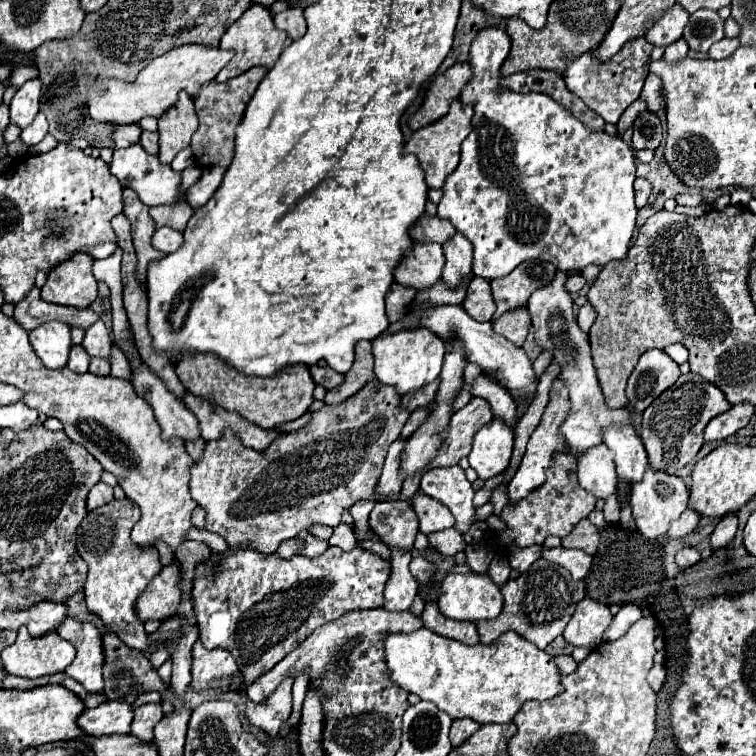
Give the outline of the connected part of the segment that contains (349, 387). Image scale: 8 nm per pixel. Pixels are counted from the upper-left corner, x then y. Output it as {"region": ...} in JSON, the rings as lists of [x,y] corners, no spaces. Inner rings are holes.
{"region":[[[356,342],[356,362],[352,364],[352,370],[344,374],[344,378],[346,380],[342,386],[326,392],[326,398],[324,398],[326,404],[344,402],[374,378],[374,358],[370,354],[370,342]]]}

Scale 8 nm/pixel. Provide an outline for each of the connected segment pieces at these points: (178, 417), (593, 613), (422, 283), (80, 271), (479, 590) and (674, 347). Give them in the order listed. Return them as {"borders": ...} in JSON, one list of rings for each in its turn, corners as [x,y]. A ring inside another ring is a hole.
{"borders":[[[[146,364],[132,370],[132,384],[134,392],[154,410],[154,416],[162,428],[162,438],[170,440],[172,436],[180,436],[182,440],[196,440],[200,436],[192,410],[188,410],[186,404],[180,402]]],[[[584,598],[578,602],[576,612],[572,614],[564,630],[564,638],[572,646],[584,646],[594,650],[596,646],[600,646],[602,634],[610,624],[612,624],[612,614],[608,606]]],[[[412,240],[412,250],[408,250],[394,270],[394,280],[416,290],[426,290],[442,278],[442,268],[444,254],[440,244]]],[[[76,254],[70,262],[62,262],[56,270],[50,270],[46,284],[42,286],[42,300],[62,306],[88,308],[98,294],[92,262],[92,256]]],[[[448,574],[442,582],[442,596],[438,600],[440,612],[454,620],[490,620],[502,610],[502,592],[488,574]]],[[[678,342],[666,346],[664,352],[670,354],[670,358],[672,358],[676,364],[682,364],[682,362],[688,360],[688,350],[686,350],[686,346],[682,346],[682,344],[678,344]]]]}

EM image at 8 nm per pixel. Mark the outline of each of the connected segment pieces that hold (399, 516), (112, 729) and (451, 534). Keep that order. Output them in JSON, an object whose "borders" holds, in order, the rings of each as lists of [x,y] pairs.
{"borders":[[[[410,500],[396,502],[376,502],[370,514],[370,528],[376,530],[388,546],[398,546],[412,550],[414,536],[418,532],[416,512],[412,510]]],[[[104,702],[98,708],[88,708],[78,718],[78,726],[90,736],[130,734],[134,708],[120,702]]],[[[448,528],[448,530],[434,532],[434,534],[428,536],[428,540],[430,540],[430,544],[438,552],[442,552],[446,556],[454,556],[454,554],[458,554],[458,552],[462,552],[466,548],[466,542],[464,542],[462,534],[456,528]]]]}

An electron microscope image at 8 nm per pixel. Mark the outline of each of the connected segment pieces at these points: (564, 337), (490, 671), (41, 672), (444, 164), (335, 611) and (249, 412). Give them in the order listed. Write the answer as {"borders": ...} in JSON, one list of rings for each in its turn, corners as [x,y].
{"borders":[[[[558,270],[554,280],[544,286],[538,288],[530,300],[528,300],[528,310],[532,316],[532,326],[536,330],[536,342],[544,348],[544,350],[552,350],[554,352],[554,362],[558,362],[562,366],[560,378],[566,382],[568,390],[570,390],[570,416],[568,420],[560,426],[560,432],[564,434],[568,446],[574,452],[586,452],[588,448],[596,446],[602,442],[602,430],[614,422],[620,424],[632,424],[628,410],[612,410],[606,406],[604,402],[604,394],[598,386],[598,376],[590,358],[590,342],[588,336],[580,330],[580,326],[574,320],[572,314],[572,296],[570,292],[564,288],[566,280],[568,280],[568,272]]],[[[428,628],[392,634],[386,640],[386,666],[390,680],[404,690],[434,702],[452,718],[472,718],[478,724],[512,722],[526,700],[548,700],[564,692],[554,658],[516,632],[504,632],[488,646],[460,644]]],[[[18,630],[16,642],[2,652],[2,662],[4,670],[14,676],[40,678],[64,672],[74,656],[76,650],[72,644],[56,632],[44,634],[44,638],[32,638],[28,630]]],[[[456,100],[456,102],[452,102],[452,106],[444,118],[432,122],[432,126],[424,126],[424,128],[416,130],[412,134],[412,138],[406,142],[404,150],[412,152],[418,158],[418,164],[424,170],[428,188],[442,188],[444,180],[456,170],[458,158],[460,158],[460,144],[464,142],[464,138],[470,134],[470,128],[472,128],[470,118],[472,118],[472,104],[464,106],[460,100]]],[[[330,546],[322,556],[316,558],[304,558],[298,554],[288,560],[276,554],[264,556],[256,550],[238,550],[228,558],[224,554],[212,554],[208,560],[204,560],[204,570],[200,570],[200,574],[194,578],[194,604],[200,640],[204,648],[230,650],[246,684],[250,684],[260,674],[272,670],[276,662],[304,642],[318,626],[340,618],[348,610],[380,608],[384,604],[384,586],[390,578],[390,570],[388,560],[362,546],[354,546],[348,552]]],[[[188,354],[188,358],[180,358],[176,364],[176,374],[192,394],[210,398],[216,406],[238,412],[260,428],[274,428],[282,422],[296,420],[312,404],[314,380],[308,366],[288,366],[288,370],[280,370],[280,374],[272,378],[244,378],[244,374],[236,374],[236,370],[220,362],[220,358],[212,358],[212,354]]]]}

